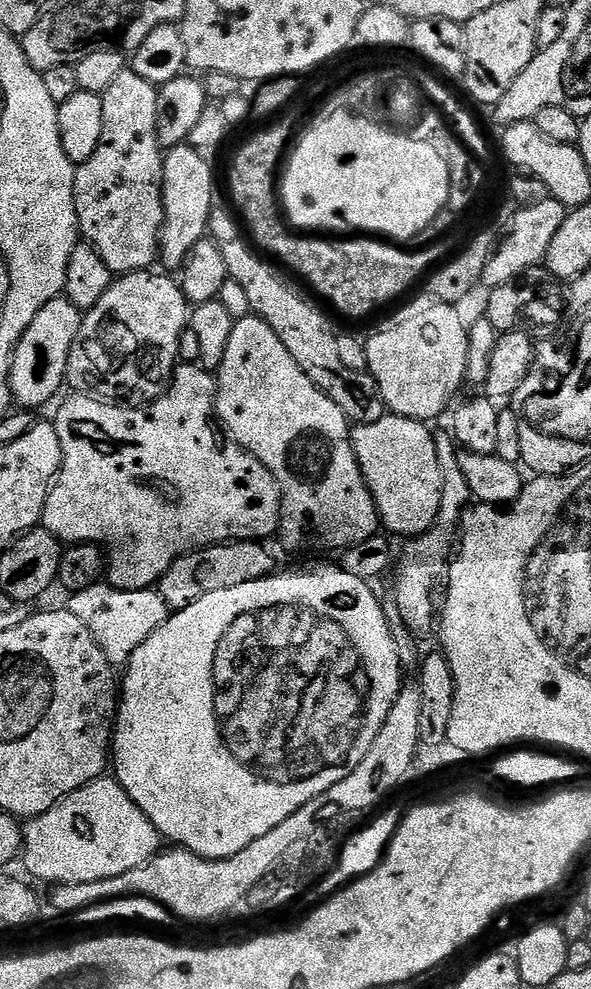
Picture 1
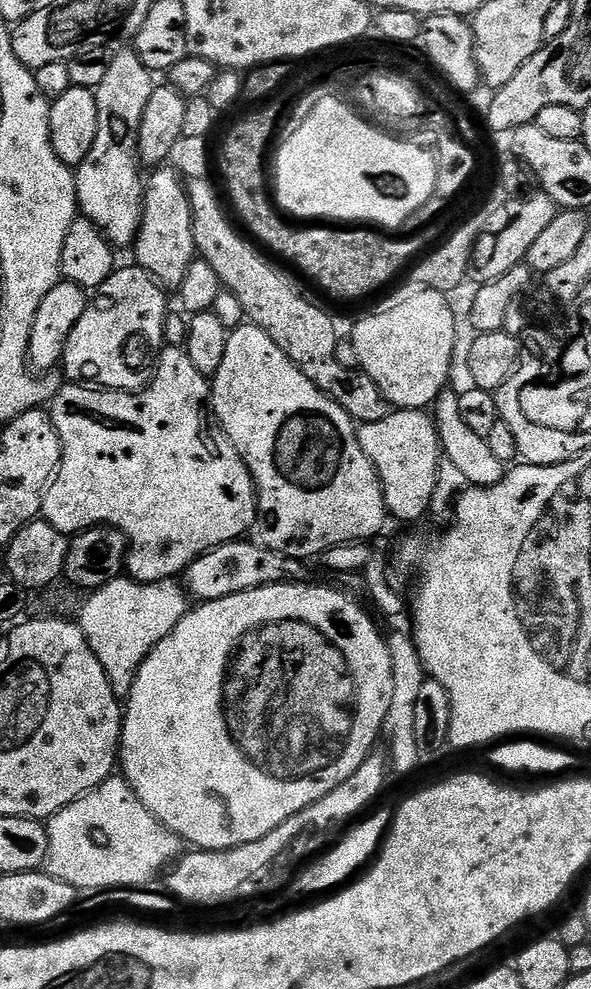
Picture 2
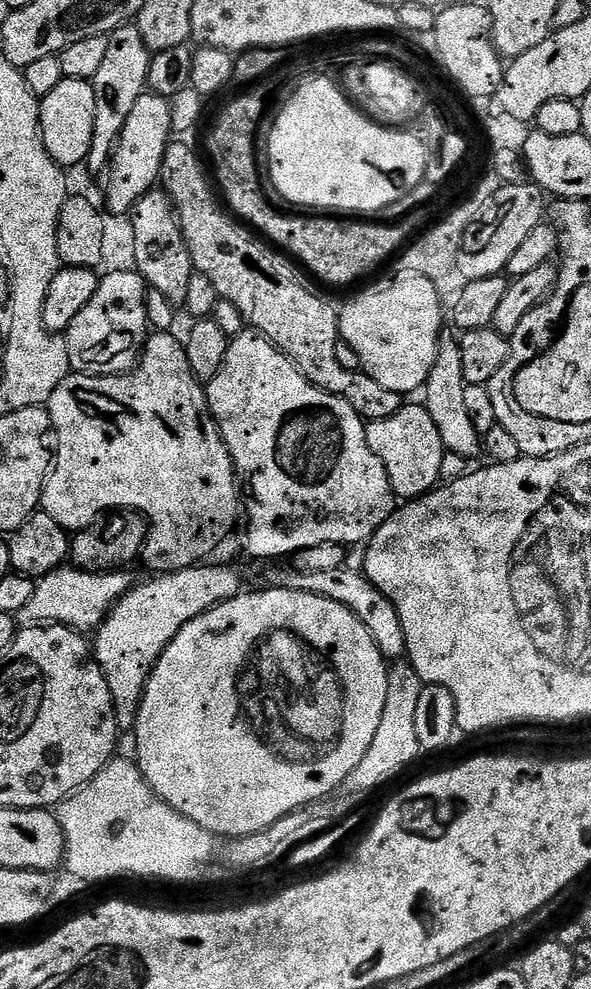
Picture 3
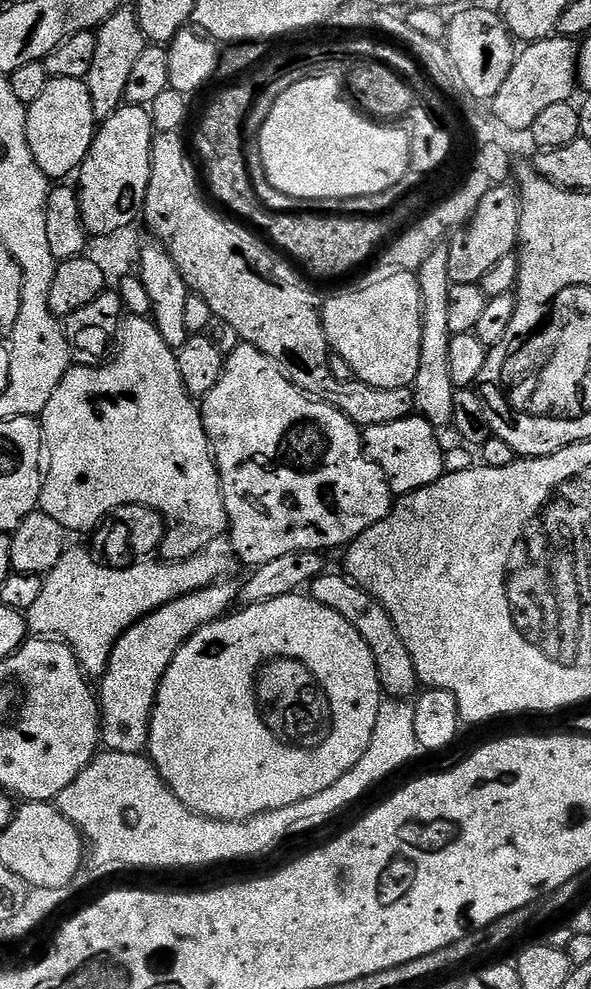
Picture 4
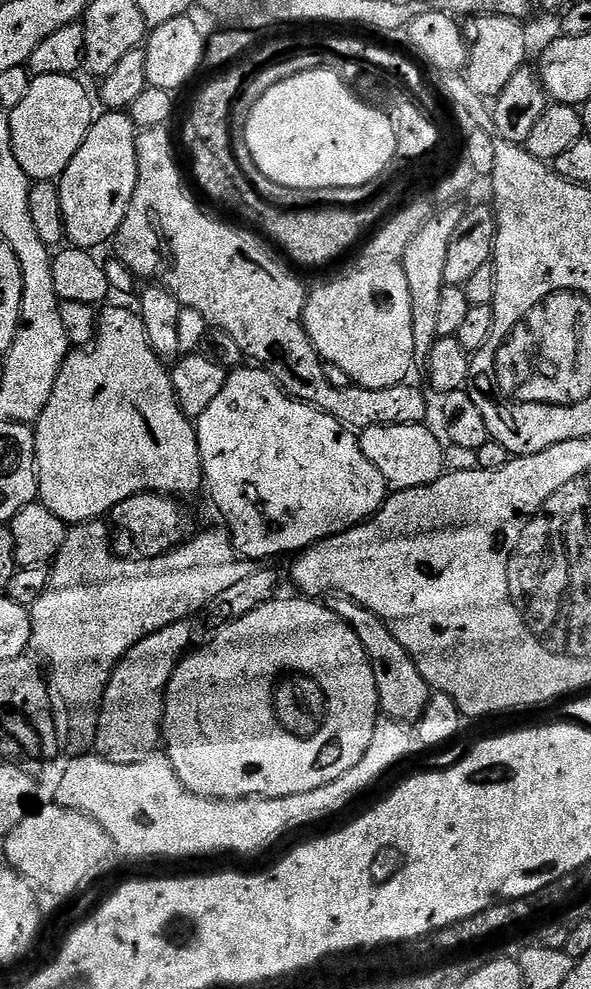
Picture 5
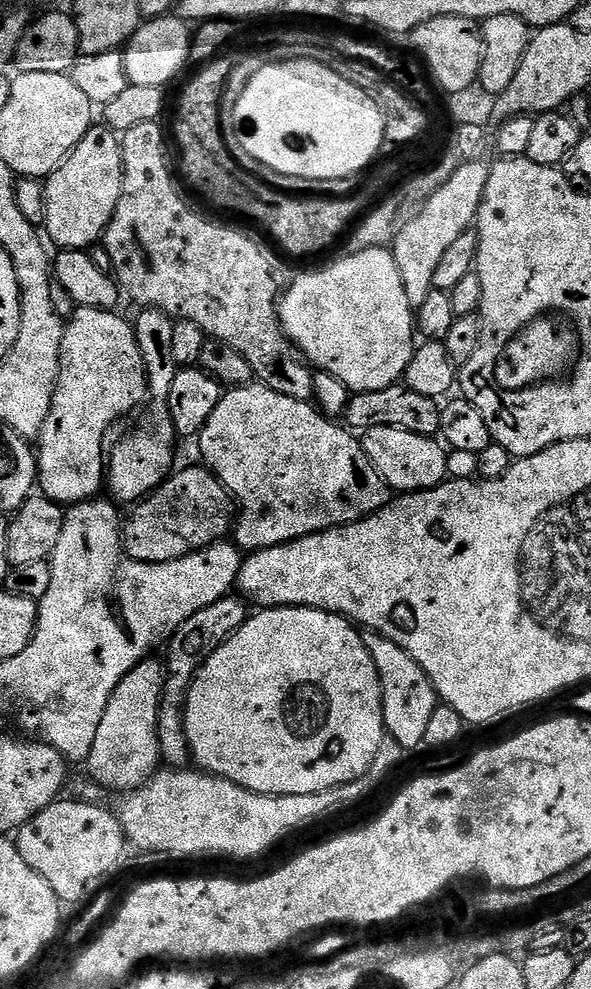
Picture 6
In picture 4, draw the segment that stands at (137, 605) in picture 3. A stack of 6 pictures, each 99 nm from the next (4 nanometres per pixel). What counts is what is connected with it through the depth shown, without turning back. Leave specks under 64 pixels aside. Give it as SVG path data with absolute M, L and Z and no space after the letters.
M225 578L194 594L186 594L154 610L149 616L143 616L120 635L104 675L98 680L100 735L107 751L140 754L147 749L160 680L185 640L189 640L203 624L212 624L221 616L229 615L231 604L237 603L242 587L239 579L232 579Z

